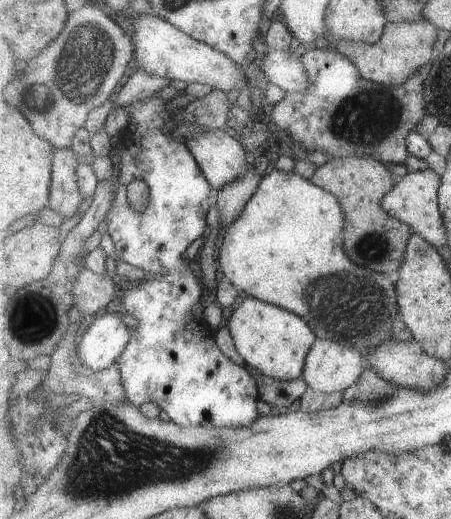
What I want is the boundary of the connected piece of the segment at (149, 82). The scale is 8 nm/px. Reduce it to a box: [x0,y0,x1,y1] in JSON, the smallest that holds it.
[113,70,171,109]

